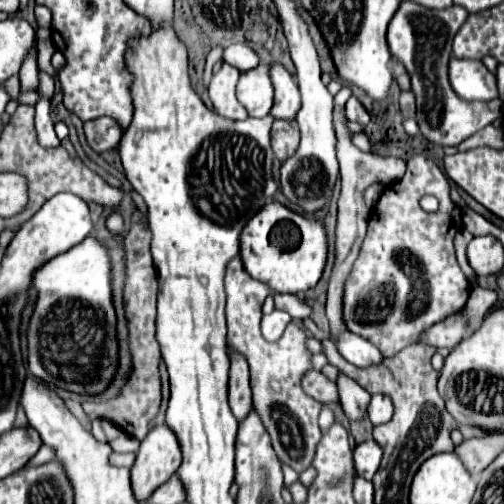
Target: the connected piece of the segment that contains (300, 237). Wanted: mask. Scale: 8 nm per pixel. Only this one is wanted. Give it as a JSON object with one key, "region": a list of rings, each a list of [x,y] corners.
{"region":[[[270,202],[268,206],[264,206],[264,210],[260,210],[260,214],[256,214],[256,218],[248,222],[248,226],[244,226],[244,234],[240,234],[240,258],[244,262],[244,268],[248,270],[248,274],[252,274],[254,280],[270,286],[272,292],[296,294],[314,288],[326,264],[326,248],[328,246],[326,246],[324,224],[320,220],[294,214],[280,202]]]}

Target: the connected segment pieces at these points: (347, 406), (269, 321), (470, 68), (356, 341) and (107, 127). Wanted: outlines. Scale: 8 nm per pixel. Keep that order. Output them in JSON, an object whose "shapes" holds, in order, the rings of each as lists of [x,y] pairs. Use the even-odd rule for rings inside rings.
{"shapes":[[[[338,374],[336,384],[340,392],[340,404],[346,416],[350,420],[362,420],[362,416],[366,414],[368,402],[370,402],[370,394],[354,378],[350,380],[346,374]]],[[[274,310],[272,314],[266,314],[262,318],[262,334],[266,340],[278,340],[286,328],[286,324],[290,322],[290,314],[284,310]]],[[[450,60],[450,84],[464,100],[494,100],[498,98],[496,76],[480,60]]],[[[348,332],[338,338],[338,352],[344,356],[344,360],[352,362],[354,366],[372,366],[384,358],[376,346],[372,346],[368,340]]],[[[98,118],[84,122],[86,142],[98,154],[102,154],[104,150],[112,150],[122,138],[120,132],[122,132],[120,126],[112,118]]]]}

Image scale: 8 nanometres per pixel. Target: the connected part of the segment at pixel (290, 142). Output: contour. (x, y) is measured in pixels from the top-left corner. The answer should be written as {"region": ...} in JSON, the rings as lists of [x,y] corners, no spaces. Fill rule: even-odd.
{"region":[[[276,120],[272,124],[270,142],[272,142],[272,152],[280,162],[284,162],[284,158],[290,158],[290,154],[298,148],[298,142],[300,142],[300,132],[296,122],[292,122],[290,126],[290,122]]]}

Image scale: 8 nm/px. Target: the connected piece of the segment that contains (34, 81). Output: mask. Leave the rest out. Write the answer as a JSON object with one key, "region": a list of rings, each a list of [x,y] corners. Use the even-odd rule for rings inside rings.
{"region":[[[34,38],[34,46],[31,46],[20,68],[20,92],[38,90],[38,64],[37,64],[37,38]]]}

